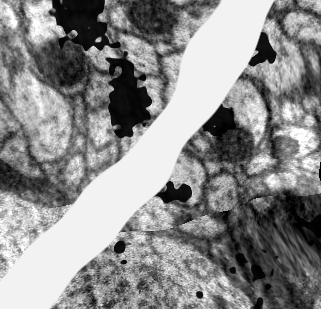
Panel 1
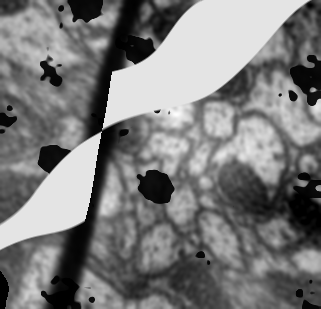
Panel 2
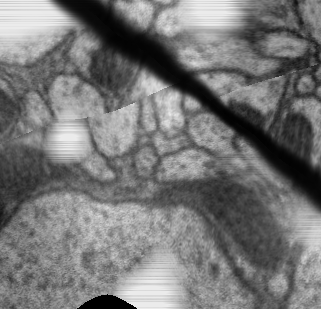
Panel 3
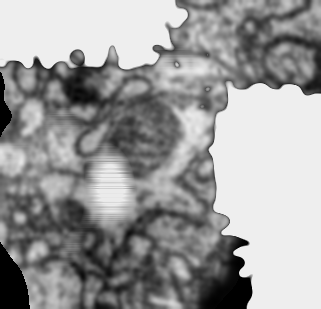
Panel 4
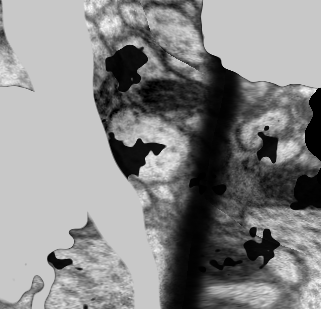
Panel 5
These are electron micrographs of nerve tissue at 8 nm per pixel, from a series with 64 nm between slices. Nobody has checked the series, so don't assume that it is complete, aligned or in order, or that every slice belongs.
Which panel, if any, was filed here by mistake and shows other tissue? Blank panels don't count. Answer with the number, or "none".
4

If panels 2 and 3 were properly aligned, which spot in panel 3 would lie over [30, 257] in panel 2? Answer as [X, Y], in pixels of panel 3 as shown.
[8, 220]

